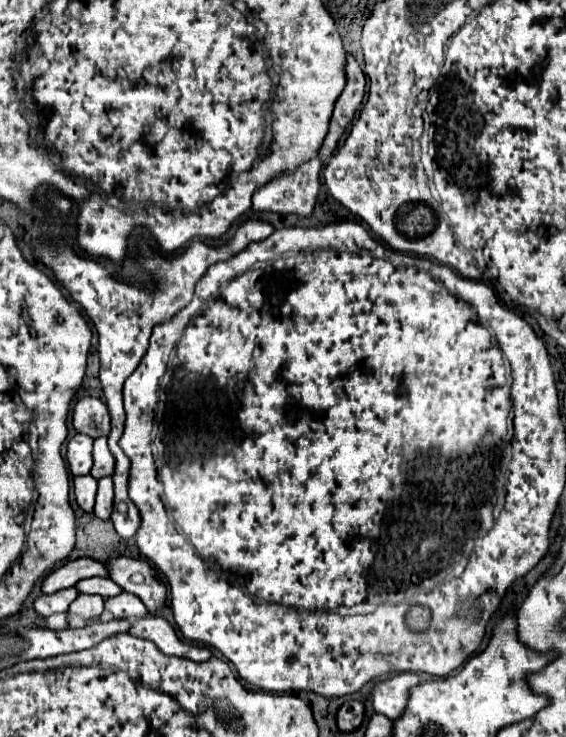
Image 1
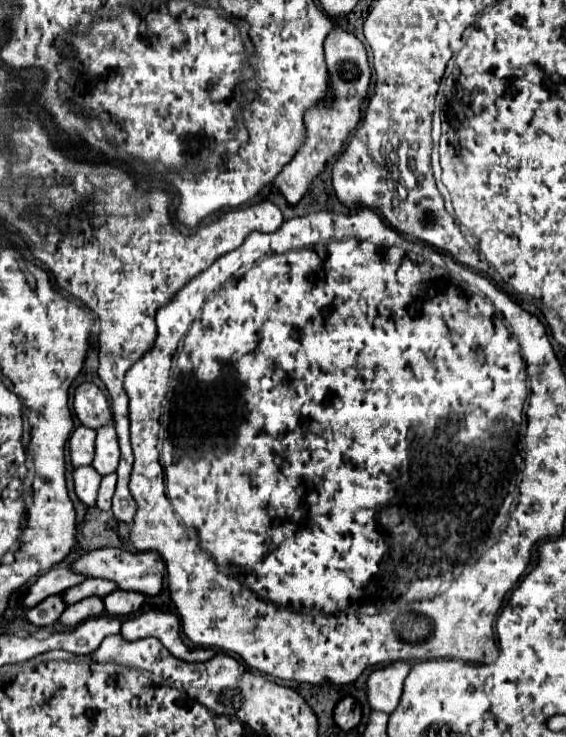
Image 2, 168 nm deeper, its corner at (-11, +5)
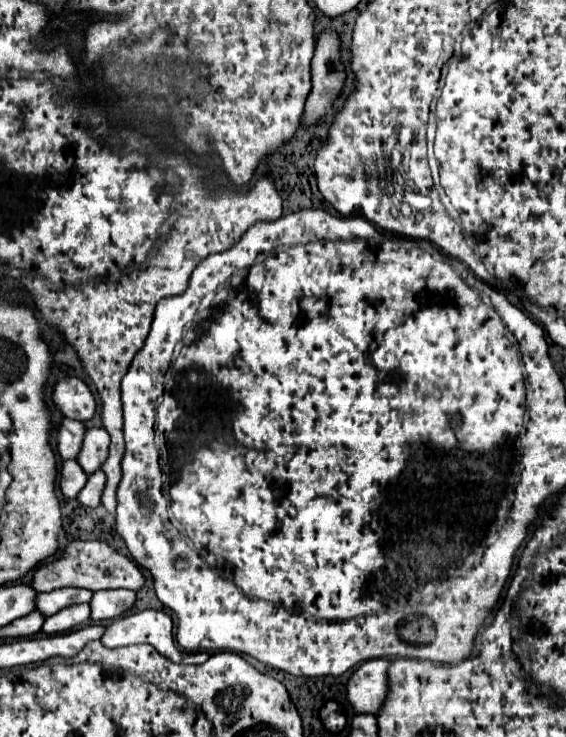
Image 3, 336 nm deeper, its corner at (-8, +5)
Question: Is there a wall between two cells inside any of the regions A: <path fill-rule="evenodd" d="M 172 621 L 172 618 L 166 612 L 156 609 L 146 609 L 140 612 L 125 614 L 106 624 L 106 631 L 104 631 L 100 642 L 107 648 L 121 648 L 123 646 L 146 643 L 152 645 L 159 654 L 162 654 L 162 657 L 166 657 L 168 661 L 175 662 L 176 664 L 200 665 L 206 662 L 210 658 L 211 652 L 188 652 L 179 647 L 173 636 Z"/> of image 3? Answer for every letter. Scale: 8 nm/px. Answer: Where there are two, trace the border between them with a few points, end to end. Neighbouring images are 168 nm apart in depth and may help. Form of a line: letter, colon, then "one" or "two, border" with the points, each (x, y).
A: one

